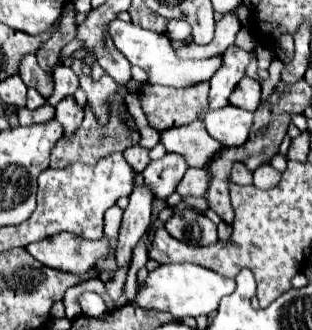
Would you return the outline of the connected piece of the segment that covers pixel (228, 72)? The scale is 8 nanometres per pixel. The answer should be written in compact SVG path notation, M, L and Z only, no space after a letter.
M233 44L229 46L229 50L221 54L221 60L223 60L221 68L209 80L211 92L209 92L209 106L205 110L223 108L229 104L229 94L233 92L237 82L245 76L245 68L249 64L249 52Z

